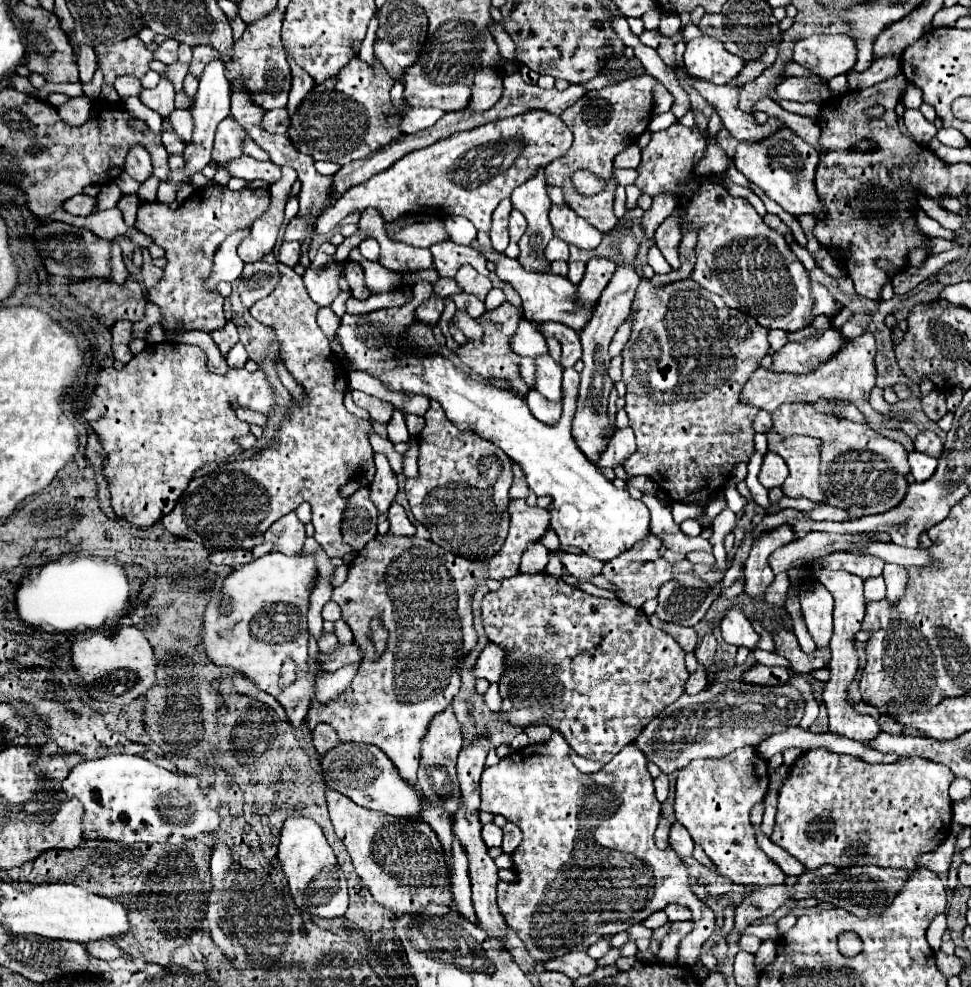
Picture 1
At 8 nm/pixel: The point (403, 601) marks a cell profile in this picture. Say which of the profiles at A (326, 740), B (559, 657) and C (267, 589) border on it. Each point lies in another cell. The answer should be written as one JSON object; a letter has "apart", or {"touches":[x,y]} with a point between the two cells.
{"A":{"touches":[330,726]},"B":{"touches":[509,577]},"C":{"touches":[308,711]}}

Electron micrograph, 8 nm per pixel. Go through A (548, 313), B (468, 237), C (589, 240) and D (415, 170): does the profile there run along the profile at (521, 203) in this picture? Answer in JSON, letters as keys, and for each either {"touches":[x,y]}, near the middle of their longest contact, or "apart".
{"A":{"touches":[529,270]},"B":"apart","C":{"touches":[549,221]},"D":{"touches":[525,182]}}

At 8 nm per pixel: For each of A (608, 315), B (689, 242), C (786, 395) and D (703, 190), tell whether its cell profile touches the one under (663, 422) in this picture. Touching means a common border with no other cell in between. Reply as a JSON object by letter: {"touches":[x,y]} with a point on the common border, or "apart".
{"A":{"touches":[635,291]},"B":{"touches":[668,283]},"C":{"touches":[743,388]},"D":{"touches":[728,305]}}

